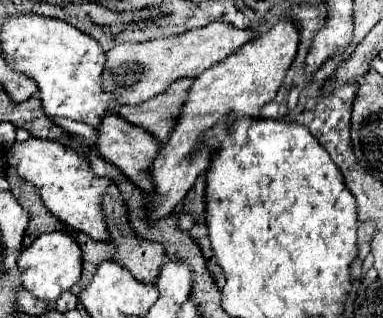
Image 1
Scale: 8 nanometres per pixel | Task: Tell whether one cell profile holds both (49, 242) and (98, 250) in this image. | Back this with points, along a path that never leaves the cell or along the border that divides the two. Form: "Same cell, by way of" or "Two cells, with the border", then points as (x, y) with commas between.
Two cells, with the border (65, 230), (66, 233), (69, 233), (72, 236), (72, 239), (76, 241), (76, 243), (80, 246), (81, 249), (81, 277), (80, 280), (70, 290)

